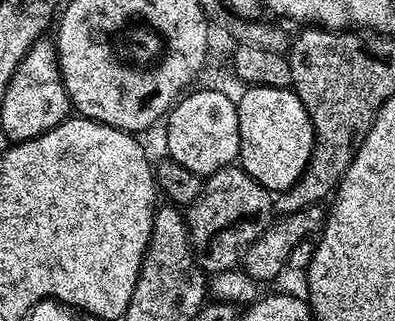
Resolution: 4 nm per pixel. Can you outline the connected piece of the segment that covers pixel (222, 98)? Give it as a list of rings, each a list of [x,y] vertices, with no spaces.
[[[200,89],[181,96],[167,114],[167,156],[174,158],[182,167],[201,175],[217,173],[233,164],[240,156],[238,135],[238,111],[236,101],[228,98],[220,89]]]

